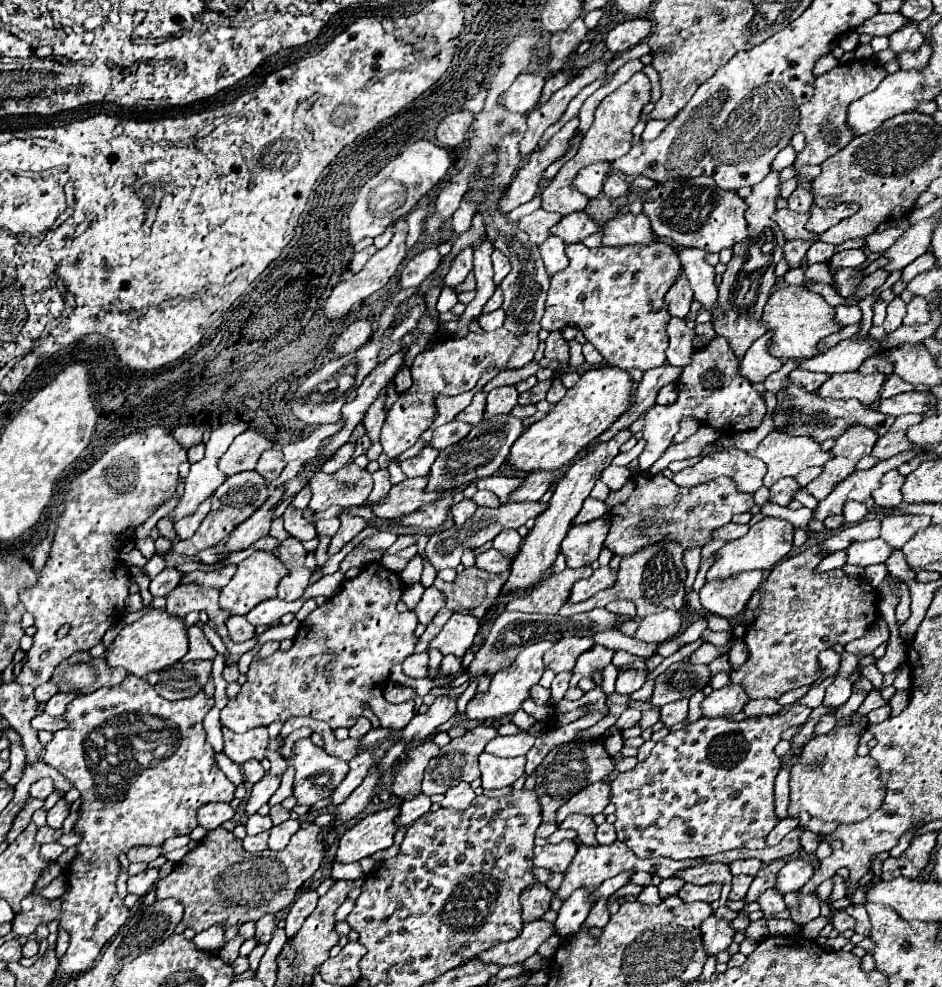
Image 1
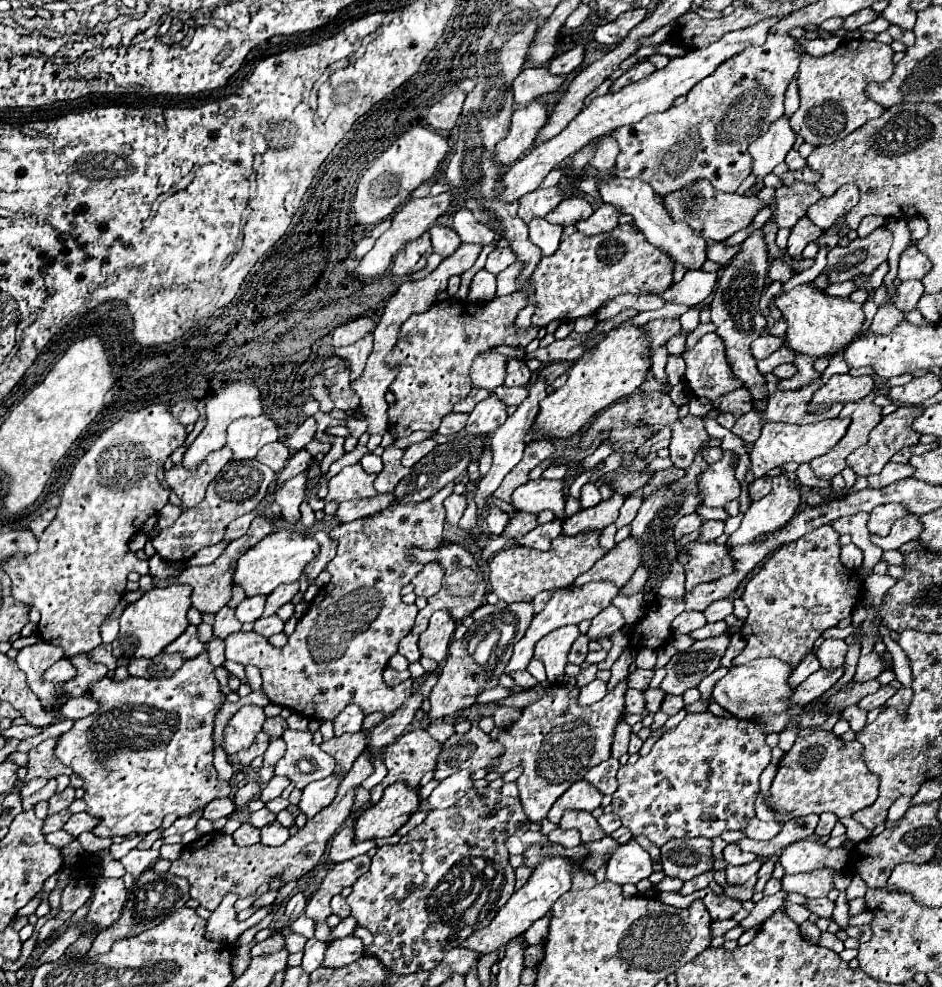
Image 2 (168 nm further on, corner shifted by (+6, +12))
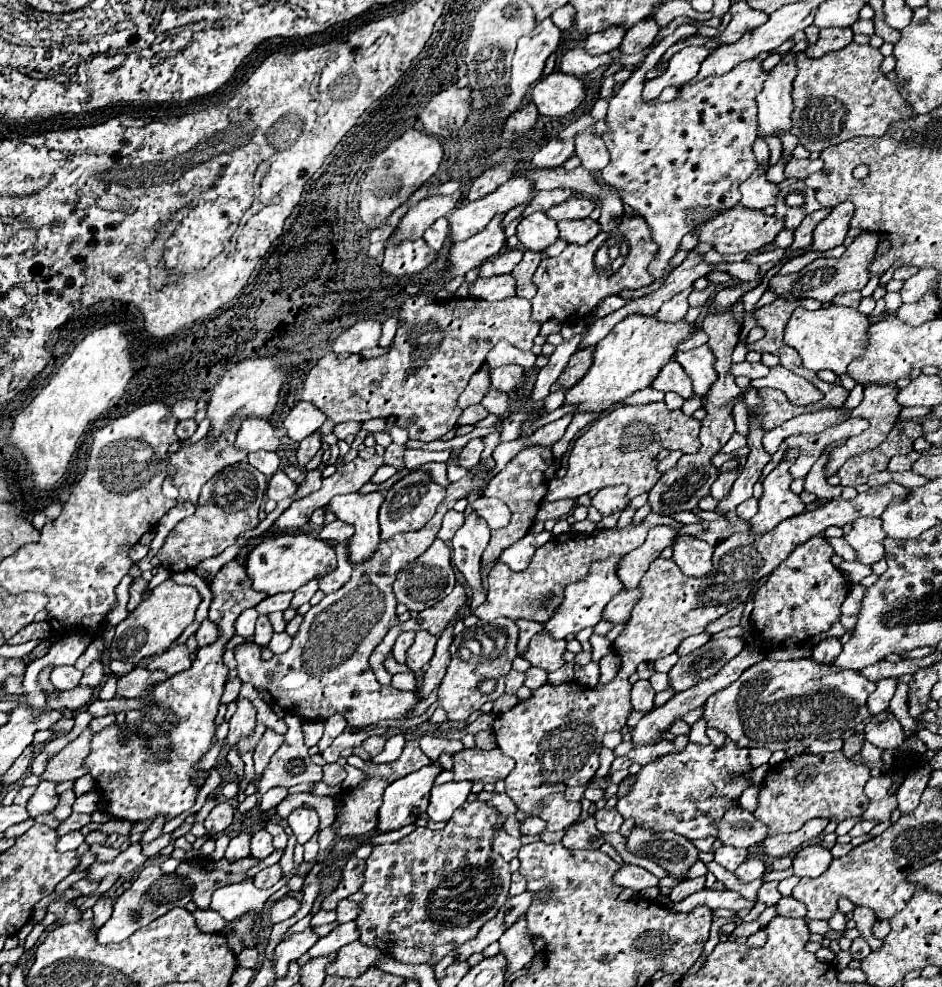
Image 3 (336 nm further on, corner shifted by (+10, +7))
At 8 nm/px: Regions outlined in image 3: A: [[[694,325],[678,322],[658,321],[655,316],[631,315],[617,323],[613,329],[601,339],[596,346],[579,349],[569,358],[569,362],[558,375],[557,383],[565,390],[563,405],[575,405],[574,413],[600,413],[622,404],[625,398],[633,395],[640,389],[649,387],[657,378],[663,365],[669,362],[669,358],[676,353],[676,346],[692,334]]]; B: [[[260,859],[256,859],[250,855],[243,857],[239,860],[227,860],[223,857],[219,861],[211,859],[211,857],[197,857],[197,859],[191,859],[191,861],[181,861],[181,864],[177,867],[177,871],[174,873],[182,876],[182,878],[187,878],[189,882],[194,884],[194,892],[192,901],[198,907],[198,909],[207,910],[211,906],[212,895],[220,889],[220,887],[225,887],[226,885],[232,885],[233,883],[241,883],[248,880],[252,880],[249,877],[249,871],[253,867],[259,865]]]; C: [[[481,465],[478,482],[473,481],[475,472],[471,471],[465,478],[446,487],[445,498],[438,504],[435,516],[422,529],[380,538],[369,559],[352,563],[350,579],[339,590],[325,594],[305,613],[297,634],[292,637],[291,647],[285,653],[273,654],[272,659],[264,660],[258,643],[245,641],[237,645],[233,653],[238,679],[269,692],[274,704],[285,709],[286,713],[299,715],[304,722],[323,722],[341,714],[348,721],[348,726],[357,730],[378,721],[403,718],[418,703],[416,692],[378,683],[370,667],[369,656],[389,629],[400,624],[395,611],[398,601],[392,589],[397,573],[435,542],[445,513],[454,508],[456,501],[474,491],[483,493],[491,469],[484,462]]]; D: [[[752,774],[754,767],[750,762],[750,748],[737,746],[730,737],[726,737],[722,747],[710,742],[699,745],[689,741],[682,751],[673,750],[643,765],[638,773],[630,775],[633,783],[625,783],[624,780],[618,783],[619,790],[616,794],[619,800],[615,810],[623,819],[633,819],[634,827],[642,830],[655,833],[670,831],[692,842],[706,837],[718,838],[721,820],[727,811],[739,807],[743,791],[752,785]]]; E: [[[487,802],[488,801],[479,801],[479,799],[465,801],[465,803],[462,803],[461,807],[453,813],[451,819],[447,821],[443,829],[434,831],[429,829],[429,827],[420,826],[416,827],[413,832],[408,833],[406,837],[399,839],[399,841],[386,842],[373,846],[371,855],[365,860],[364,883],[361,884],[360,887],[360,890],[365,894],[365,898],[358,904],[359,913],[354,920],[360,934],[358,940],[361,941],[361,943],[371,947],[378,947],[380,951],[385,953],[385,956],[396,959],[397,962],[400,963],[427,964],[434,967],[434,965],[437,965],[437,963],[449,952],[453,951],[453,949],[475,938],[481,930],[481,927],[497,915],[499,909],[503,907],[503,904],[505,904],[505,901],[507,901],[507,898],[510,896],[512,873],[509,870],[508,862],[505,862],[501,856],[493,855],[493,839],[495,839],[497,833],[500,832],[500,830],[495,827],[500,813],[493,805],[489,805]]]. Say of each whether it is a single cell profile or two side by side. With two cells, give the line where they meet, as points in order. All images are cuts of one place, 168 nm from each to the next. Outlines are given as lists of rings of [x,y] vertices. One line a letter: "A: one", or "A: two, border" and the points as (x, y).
A: two, border (594, 346), (588, 368), (583, 375), (565, 390)
B: one
C: one
D: one
E: one

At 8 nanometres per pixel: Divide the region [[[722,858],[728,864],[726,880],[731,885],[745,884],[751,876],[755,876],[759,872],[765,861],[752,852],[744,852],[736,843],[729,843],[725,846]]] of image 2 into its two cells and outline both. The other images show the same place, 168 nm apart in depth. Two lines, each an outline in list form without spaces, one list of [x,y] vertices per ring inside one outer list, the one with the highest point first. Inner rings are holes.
[[[729,843],[725,846],[725,849],[723,849],[722,858],[724,858],[728,865],[741,866],[753,862],[758,856],[752,854],[752,852],[744,852],[736,843]]]
[[[759,857],[749,864],[744,864],[741,866],[728,865],[726,868],[727,882],[731,885],[735,884],[745,884],[751,876],[755,876],[757,872],[761,869],[764,859]]]

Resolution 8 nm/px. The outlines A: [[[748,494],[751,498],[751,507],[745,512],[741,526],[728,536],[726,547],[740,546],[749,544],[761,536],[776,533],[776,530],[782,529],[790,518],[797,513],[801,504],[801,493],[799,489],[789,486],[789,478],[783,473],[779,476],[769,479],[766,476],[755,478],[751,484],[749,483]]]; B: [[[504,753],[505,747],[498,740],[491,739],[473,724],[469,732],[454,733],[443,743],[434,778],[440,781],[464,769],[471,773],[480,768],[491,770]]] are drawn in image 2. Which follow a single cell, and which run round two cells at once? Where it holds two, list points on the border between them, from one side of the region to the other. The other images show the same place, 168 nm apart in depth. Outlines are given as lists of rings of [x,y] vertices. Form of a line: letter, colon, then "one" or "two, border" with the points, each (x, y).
A: two, border (771, 479), (771, 488), (768, 492), (752, 502)
B: one

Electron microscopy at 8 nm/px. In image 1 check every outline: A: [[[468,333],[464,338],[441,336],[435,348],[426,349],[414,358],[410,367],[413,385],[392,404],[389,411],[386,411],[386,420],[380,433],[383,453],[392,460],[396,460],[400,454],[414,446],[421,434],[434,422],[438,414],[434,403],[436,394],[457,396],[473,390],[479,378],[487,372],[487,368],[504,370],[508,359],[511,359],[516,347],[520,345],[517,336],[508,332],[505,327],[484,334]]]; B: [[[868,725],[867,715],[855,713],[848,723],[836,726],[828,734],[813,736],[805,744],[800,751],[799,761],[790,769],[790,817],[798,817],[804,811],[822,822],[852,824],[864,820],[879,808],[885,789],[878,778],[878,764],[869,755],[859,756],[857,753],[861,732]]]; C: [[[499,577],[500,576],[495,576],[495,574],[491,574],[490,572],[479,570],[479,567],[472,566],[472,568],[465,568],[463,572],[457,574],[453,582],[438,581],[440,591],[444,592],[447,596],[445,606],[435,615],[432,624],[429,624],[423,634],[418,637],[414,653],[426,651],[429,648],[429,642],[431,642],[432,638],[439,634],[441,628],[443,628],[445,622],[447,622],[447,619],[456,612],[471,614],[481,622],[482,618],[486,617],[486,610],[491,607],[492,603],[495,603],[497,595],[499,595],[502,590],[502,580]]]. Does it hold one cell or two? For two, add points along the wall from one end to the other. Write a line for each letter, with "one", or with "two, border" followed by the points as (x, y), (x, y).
A: one
B: one
C: one

